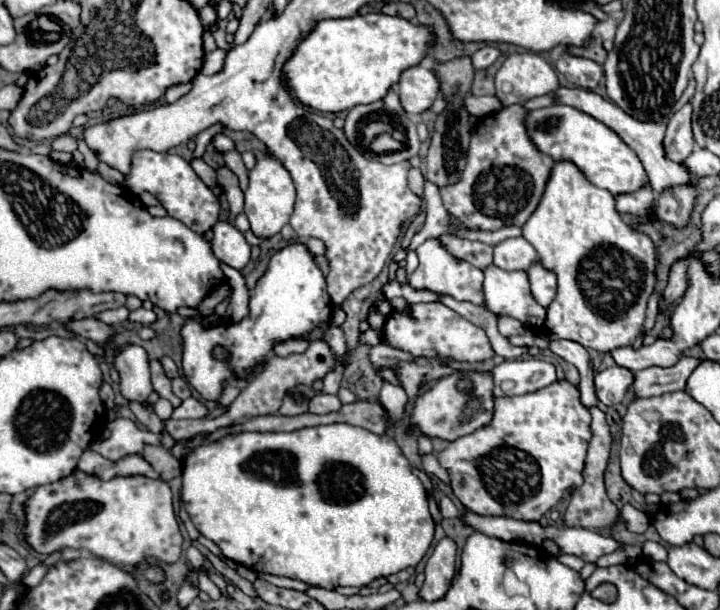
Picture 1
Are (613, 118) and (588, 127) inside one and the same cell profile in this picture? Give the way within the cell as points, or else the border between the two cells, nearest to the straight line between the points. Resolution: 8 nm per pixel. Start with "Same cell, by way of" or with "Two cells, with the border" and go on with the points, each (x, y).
Two cells, with the border (557, 103), (573, 106), (606, 124), (636, 153), (642, 165)

